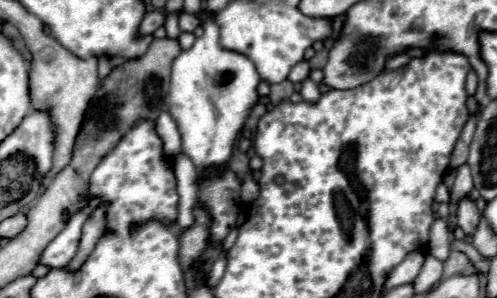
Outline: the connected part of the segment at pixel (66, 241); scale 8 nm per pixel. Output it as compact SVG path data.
M100 198L92 199L88 205L76 212L66 228L52 240L52 244L48 244L48 248L44 248L44 252L40 254L40 260L38 264L44 264L48 268L64 268L76 254L76 248L78 248L78 240L80 240L80 230L82 230L82 224L86 222L88 216L90 216L92 210L98 206L101 202Z

